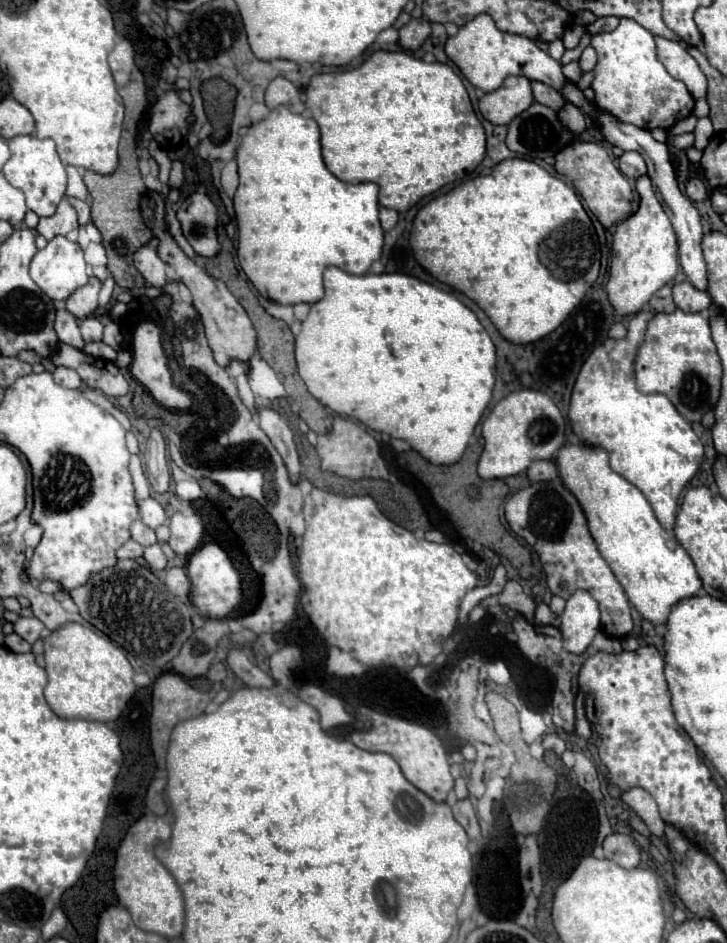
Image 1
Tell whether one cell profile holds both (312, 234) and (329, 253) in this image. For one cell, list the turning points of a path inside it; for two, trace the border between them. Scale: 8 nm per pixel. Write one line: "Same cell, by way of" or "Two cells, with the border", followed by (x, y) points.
Same cell, by way of (317, 247)

